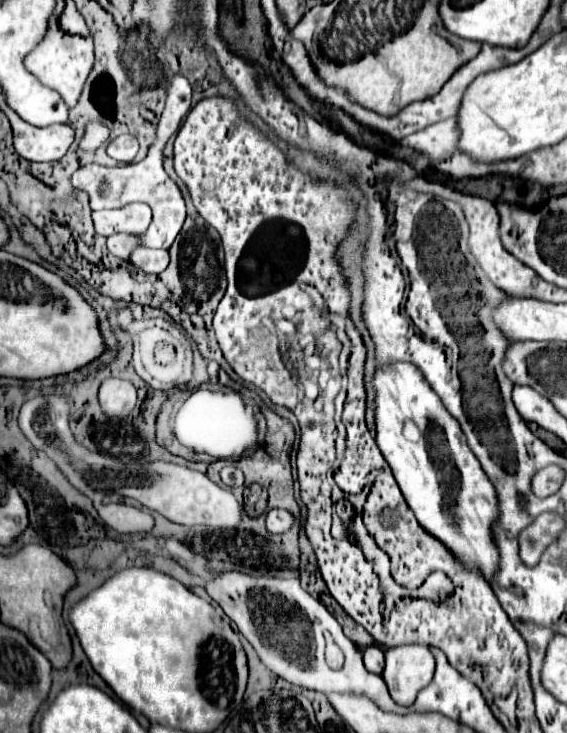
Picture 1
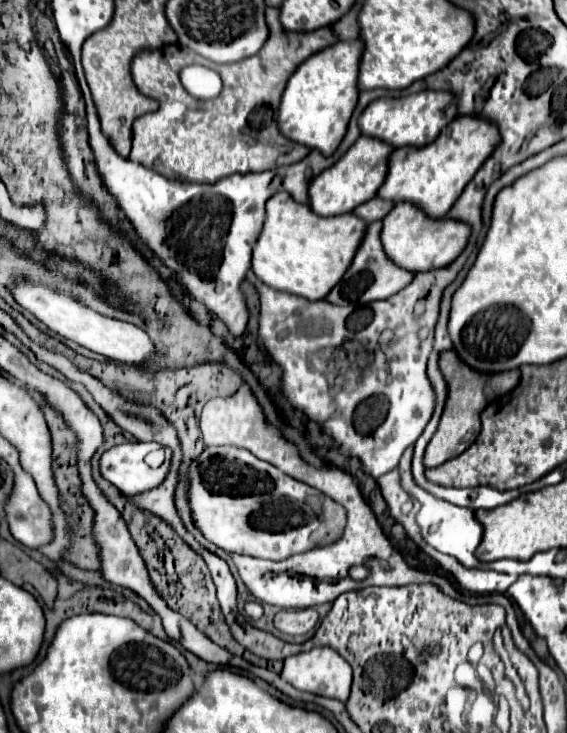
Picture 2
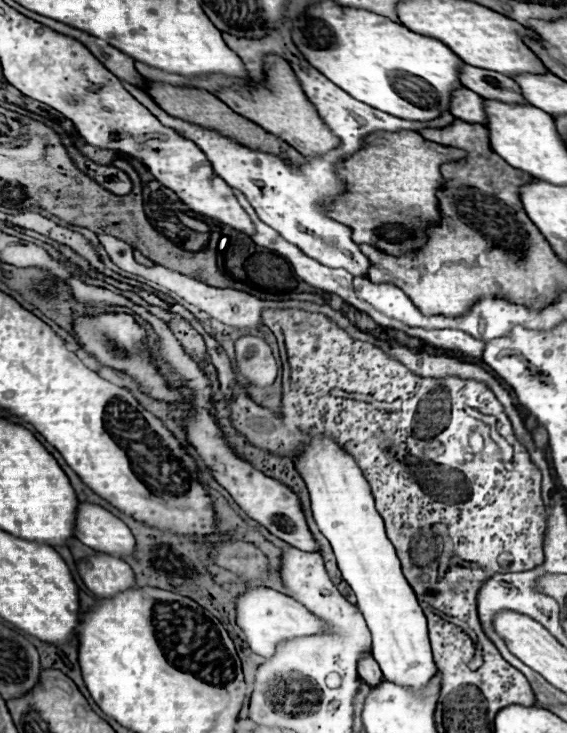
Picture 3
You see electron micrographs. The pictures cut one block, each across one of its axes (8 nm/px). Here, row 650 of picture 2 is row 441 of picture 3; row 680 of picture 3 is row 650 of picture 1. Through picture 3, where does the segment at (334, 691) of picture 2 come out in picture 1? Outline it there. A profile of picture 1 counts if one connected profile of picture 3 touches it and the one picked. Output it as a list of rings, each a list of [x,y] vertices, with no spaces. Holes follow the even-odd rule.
[[[410,644],[396,646],[386,652],[384,682],[390,696],[400,706],[412,706],[418,692],[430,684],[434,676],[434,656],[428,646]]]

